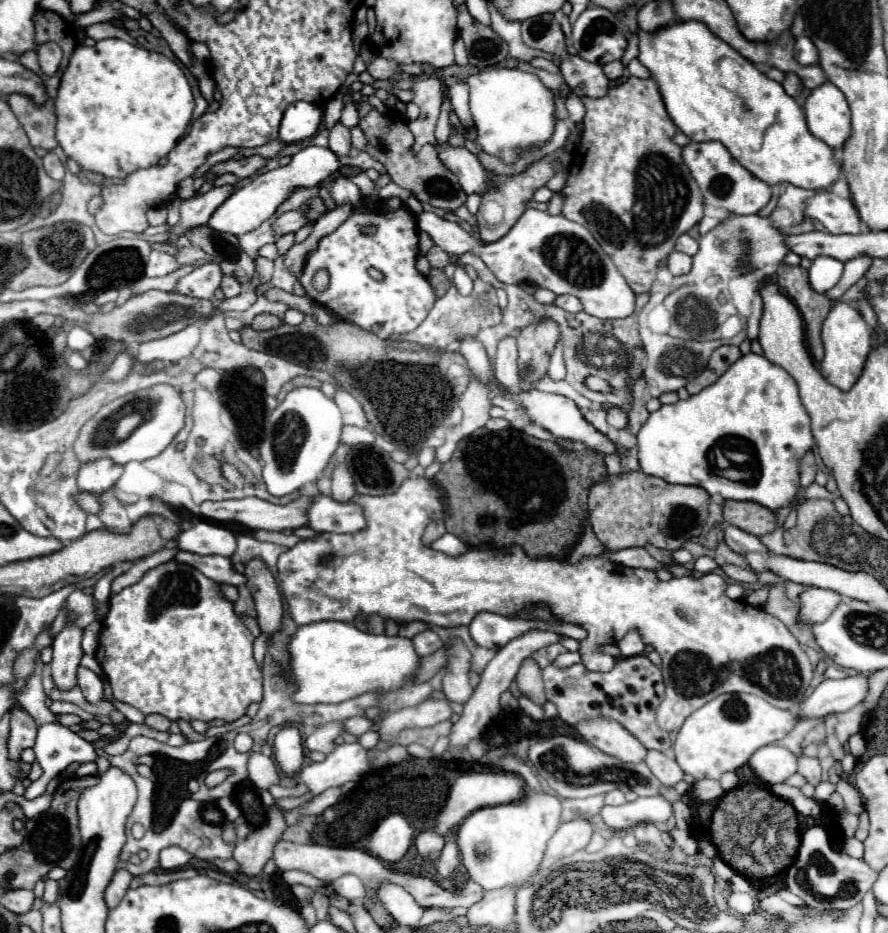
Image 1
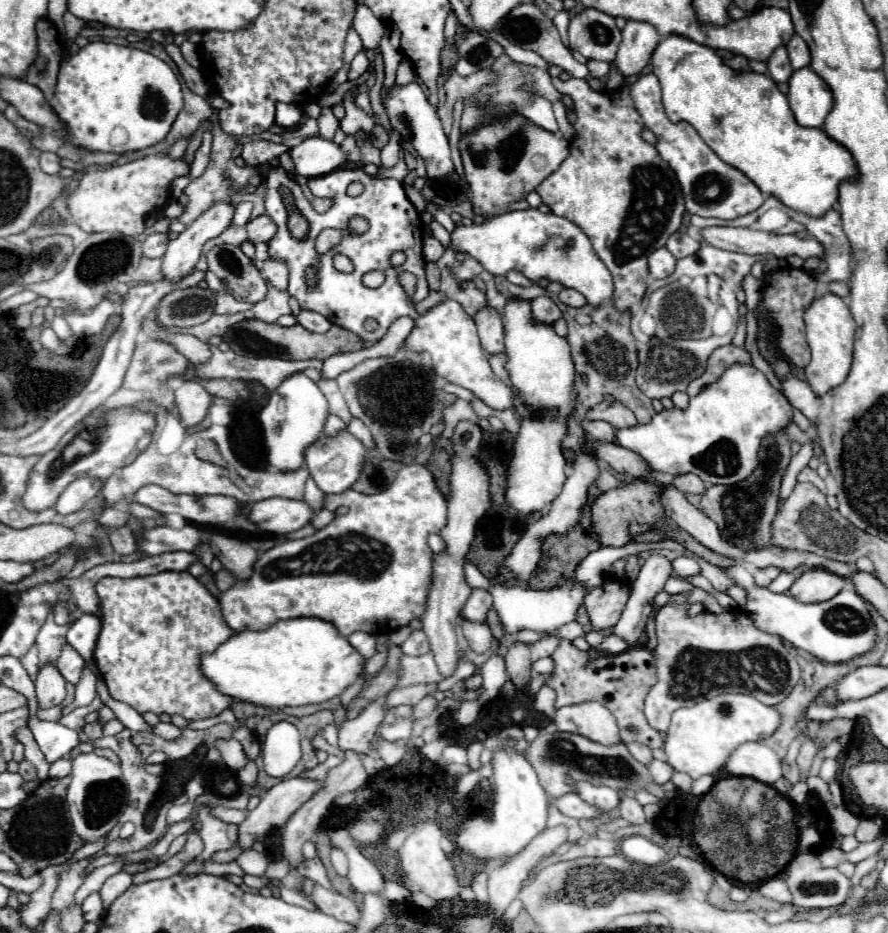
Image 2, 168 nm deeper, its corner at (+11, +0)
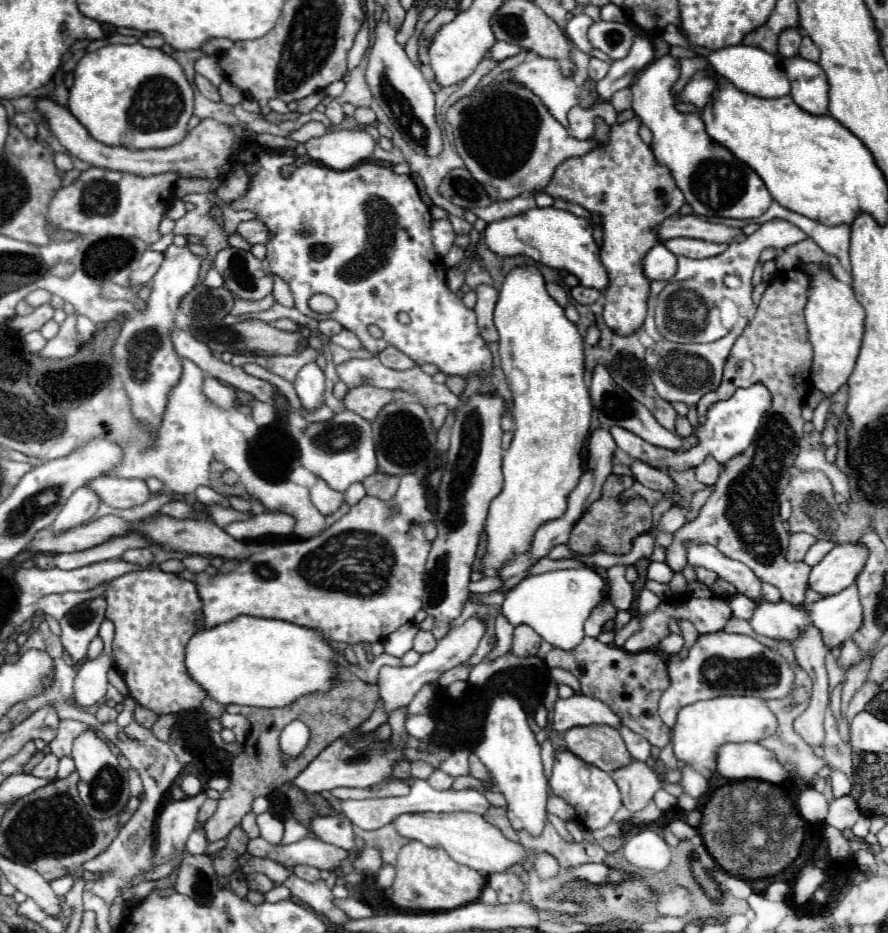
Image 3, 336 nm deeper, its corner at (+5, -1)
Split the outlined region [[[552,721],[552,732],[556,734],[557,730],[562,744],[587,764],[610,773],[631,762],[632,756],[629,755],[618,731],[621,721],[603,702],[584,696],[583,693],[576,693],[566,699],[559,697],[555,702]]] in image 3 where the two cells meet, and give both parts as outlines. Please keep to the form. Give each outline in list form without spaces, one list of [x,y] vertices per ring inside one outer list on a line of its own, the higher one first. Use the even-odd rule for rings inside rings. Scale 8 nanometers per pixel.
[[[576,693],[569,698],[557,698],[553,709],[552,732],[561,736],[574,726],[590,726],[590,724],[606,724],[616,729],[621,721],[609,706],[595,698]]]
[[[606,724],[574,726],[560,739],[570,752],[608,773],[627,765],[632,759],[618,729]]]

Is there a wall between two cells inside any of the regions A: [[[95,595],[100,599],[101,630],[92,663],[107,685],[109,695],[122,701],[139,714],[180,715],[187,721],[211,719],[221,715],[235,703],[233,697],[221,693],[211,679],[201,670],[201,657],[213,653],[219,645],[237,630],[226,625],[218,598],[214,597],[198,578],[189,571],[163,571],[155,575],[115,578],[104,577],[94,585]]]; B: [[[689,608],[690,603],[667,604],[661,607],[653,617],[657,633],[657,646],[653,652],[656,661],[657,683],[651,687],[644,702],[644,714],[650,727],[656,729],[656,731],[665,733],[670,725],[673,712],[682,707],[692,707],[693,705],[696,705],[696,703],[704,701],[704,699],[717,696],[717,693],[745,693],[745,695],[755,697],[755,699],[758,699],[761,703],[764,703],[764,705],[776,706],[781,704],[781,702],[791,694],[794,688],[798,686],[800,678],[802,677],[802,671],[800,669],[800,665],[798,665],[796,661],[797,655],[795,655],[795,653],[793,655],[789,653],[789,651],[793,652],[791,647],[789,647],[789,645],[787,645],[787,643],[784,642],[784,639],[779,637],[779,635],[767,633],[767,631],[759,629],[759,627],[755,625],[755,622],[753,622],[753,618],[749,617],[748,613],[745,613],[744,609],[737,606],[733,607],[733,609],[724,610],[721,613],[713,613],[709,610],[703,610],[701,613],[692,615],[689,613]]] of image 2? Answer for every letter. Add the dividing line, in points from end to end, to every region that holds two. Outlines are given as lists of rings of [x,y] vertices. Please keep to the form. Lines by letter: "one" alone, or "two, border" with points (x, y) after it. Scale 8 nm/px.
A: one
B: one

